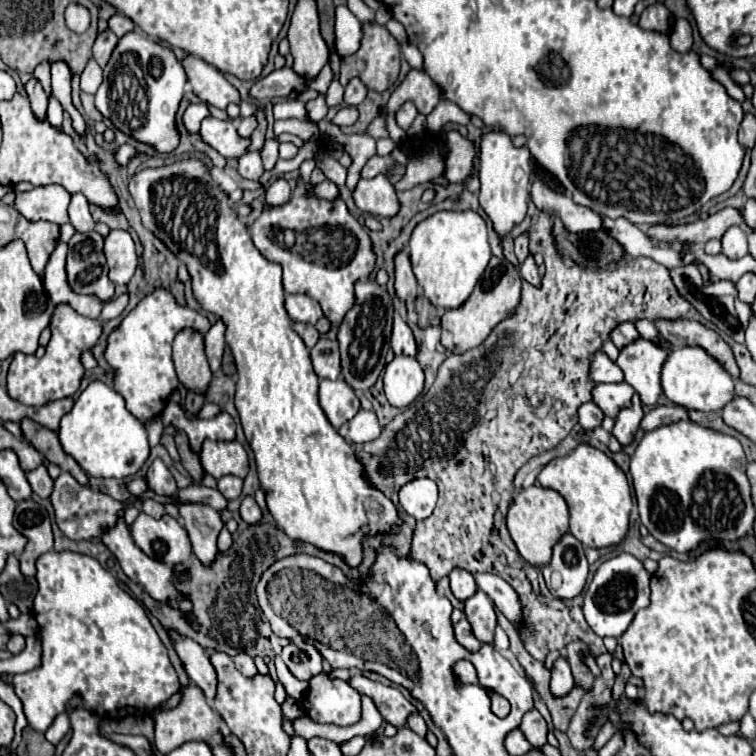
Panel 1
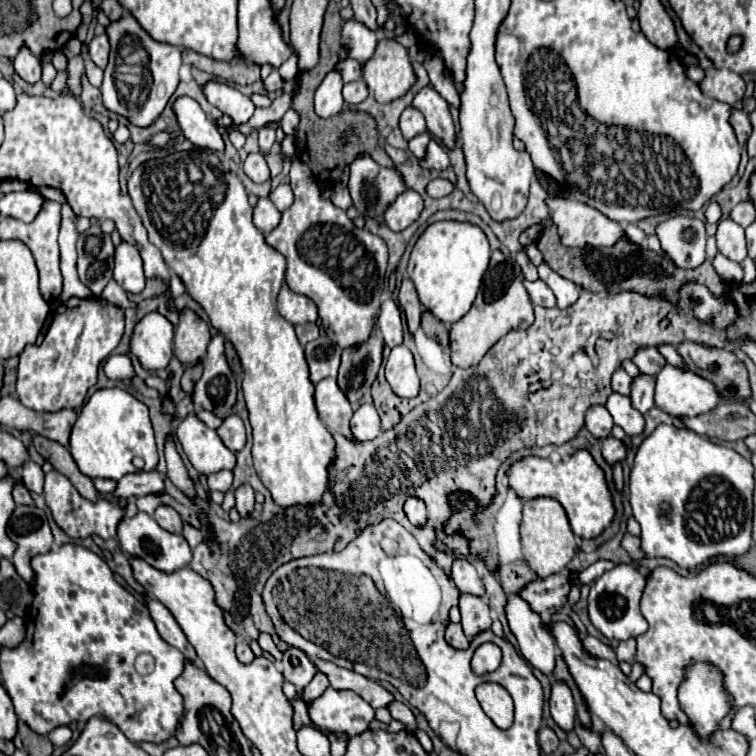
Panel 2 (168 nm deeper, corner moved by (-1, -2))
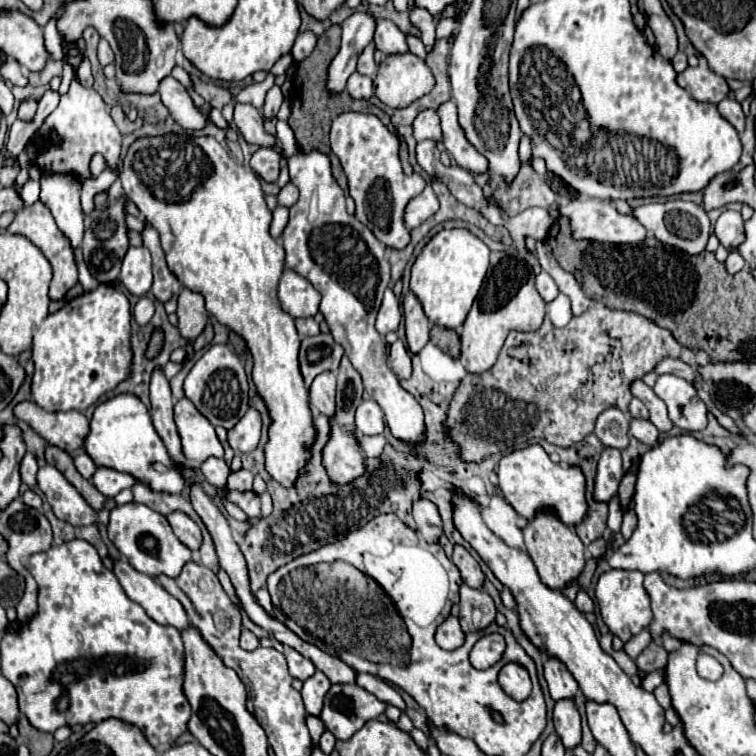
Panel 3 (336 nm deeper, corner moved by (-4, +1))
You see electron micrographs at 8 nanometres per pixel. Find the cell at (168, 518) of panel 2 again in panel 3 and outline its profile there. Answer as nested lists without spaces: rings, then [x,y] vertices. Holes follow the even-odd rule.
[[[173,511],[173,513],[167,515],[167,521],[169,521],[173,533],[177,535],[177,539],[181,543],[185,543],[191,551],[199,549],[199,545],[201,545],[201,531],[199,531],[197,523],[191,517],[187,517],[181,511]]]

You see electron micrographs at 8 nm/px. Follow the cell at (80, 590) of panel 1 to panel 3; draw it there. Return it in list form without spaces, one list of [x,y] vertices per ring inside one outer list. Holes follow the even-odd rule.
[[[73,539],[67,541],[63,545],[53,545],[49,551],[43,553],[35,553],[29,563],[27,563],[29,573],[35,577],[37,585],[39,585],[39,611],[35,613],[33,619],[29,619],[19,631],[15,633],[5,633],[3,641],[1,641],[1,673],[15,685],[17,695],[19,695],[19,709],[27,715],[29,723],[45,733],[53,733],[55,729],[63,727],[63,725],[85,725],[85,723],[99,723],[107,717],[115,717],[121,721],[127,721],[131,725],[137,725],[141,729],[141,733],[145,735],[145,739],[157,747],[159,743],[175,743],[175,739],[187,731],[187,721],[191,717],[191,707],[183,695],[183,641],[181,641],[181,633],[175,627],[165,627],[155,623],[141,605],[137,605],[135,601],[131,601],[127,597],[127,593],[123,591],[121,583],[117,581],[115,573],[109,571],[103,563],[101,557],[97,553],[97,549],[83,541],[83,539]]]

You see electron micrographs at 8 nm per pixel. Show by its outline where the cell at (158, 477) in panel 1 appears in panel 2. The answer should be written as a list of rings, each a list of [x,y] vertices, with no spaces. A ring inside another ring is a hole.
[[[136,472],[136,474],[126,474],[116,482],[114,496],[118,500],[126,500],[130,496],[144,496],[144,494],[154,494],[164,490],[164,480],[162,476],[154,472]]]

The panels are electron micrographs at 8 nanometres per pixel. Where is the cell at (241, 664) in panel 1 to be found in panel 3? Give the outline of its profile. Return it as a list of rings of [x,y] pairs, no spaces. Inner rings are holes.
[[[243,629],[243,633],[241,633],[241,647],[243,647],[245,651],[255,651],[255,649],[259,647],[259,639],[257,639],[251,631]]]

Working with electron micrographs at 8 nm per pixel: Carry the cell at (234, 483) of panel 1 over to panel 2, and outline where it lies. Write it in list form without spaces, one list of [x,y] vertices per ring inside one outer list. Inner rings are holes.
[[[220,470],[220,472],[208,474],[206,480],[208,480],[208,488],[210,488],[210,490],[226,492],[226,490],[232,486],[232,472],[230,472],[230,470]]]

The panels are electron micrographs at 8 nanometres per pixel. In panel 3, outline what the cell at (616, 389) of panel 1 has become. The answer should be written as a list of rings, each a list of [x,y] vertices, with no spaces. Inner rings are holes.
[[[637,417],[631,419],[631,423],[629,423],[629,433],[631,433],[635,439],[639,439],[641,443],[647,443],[647,445],[653,445],[653,443],[657,441],[657,435],[659,435],[657,427],[655,427],[649,419],[637,419]]]

